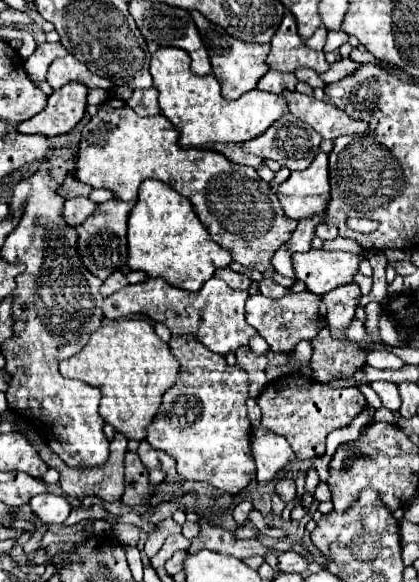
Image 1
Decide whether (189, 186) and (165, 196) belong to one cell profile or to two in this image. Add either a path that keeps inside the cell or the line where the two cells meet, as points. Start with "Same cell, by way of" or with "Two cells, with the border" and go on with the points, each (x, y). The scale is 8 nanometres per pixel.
Two cells, with the border (138, 197), (140, 186), (144, 180), (158, 179), (168, 184), (168, 186), (175, 188), (184, 198), (187, 198), (192, 203), (196, 214)

